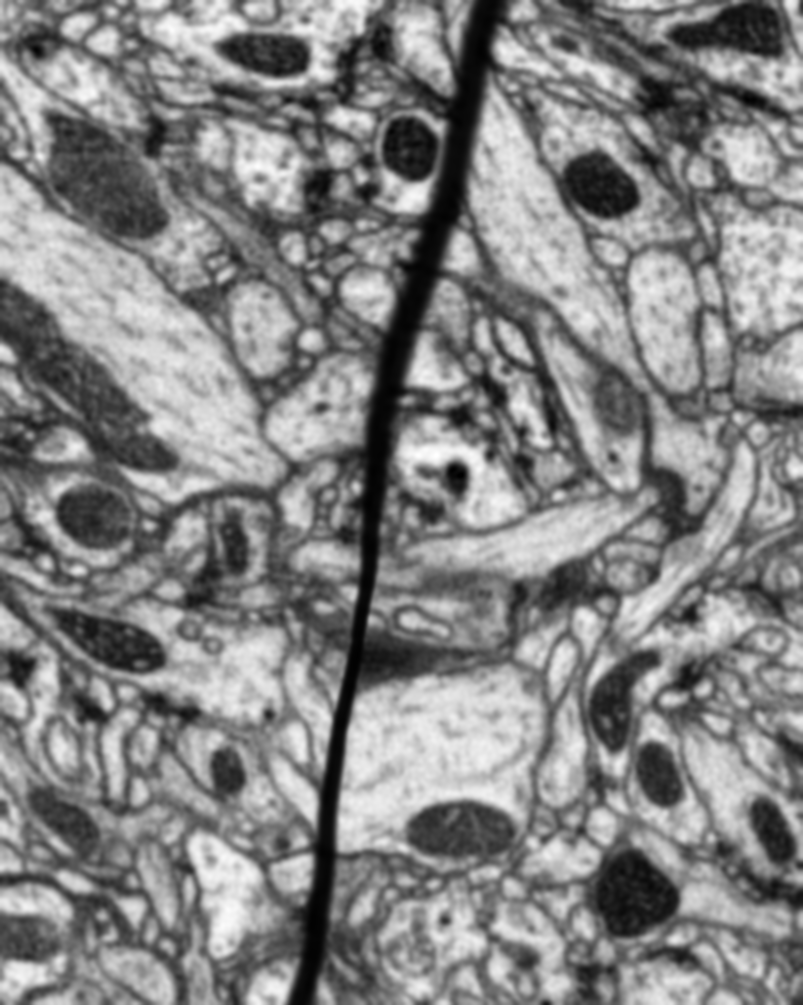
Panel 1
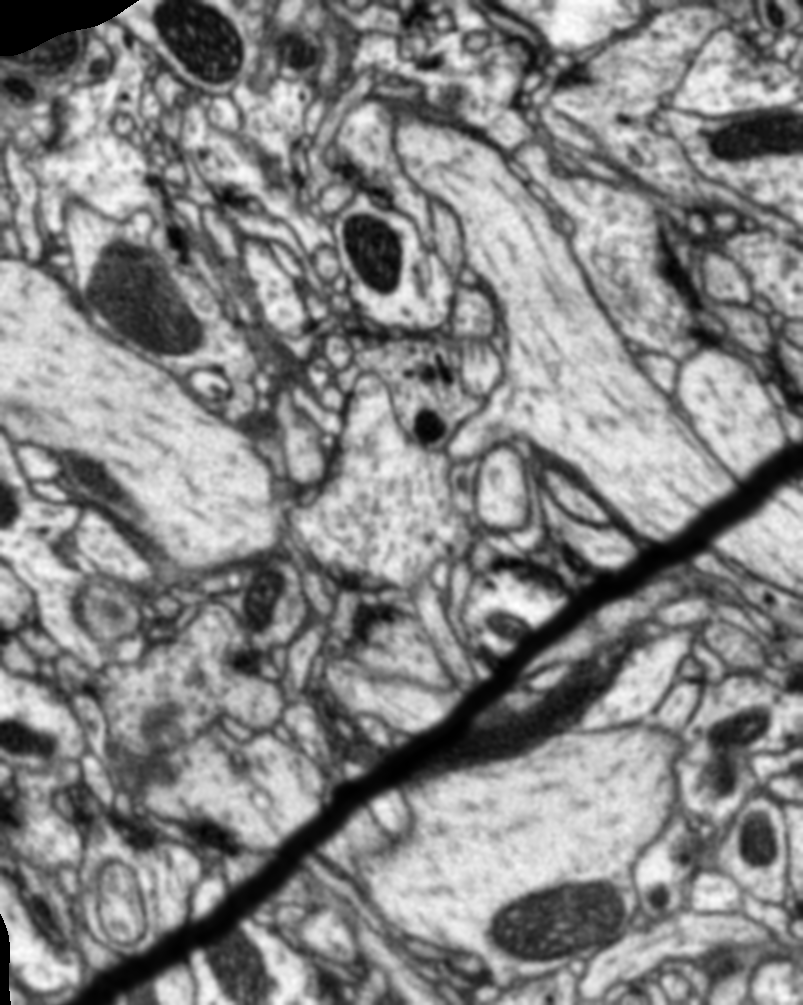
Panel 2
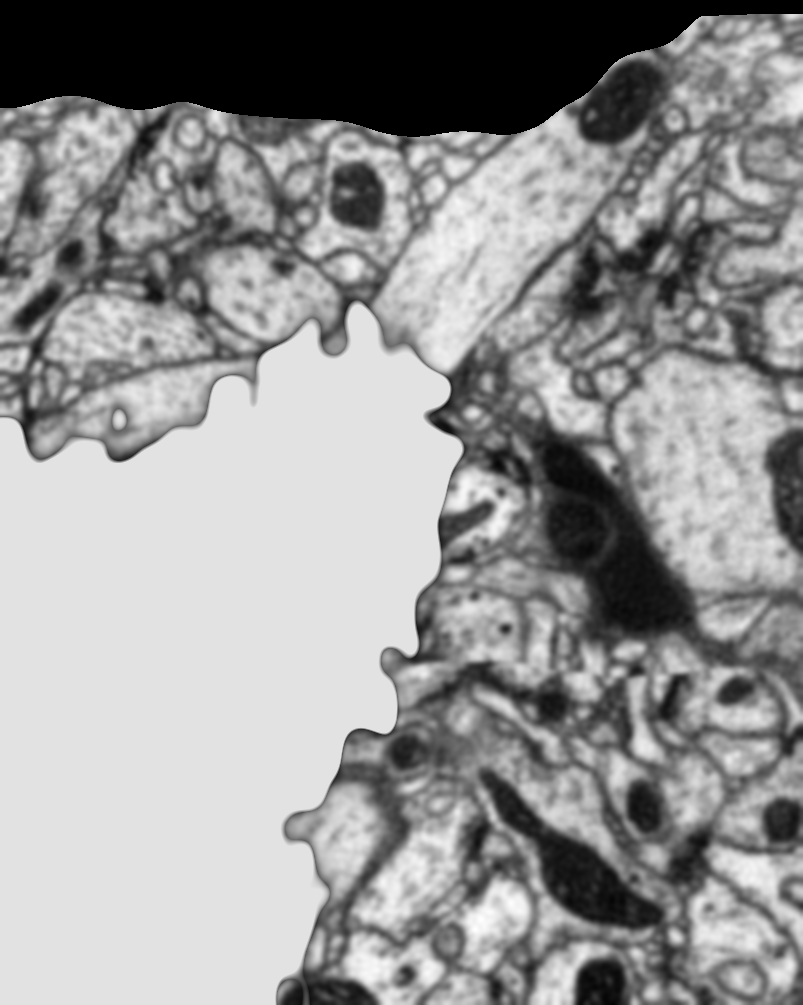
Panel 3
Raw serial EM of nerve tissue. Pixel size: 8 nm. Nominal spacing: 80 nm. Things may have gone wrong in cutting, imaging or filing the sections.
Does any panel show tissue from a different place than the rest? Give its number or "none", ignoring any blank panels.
none

